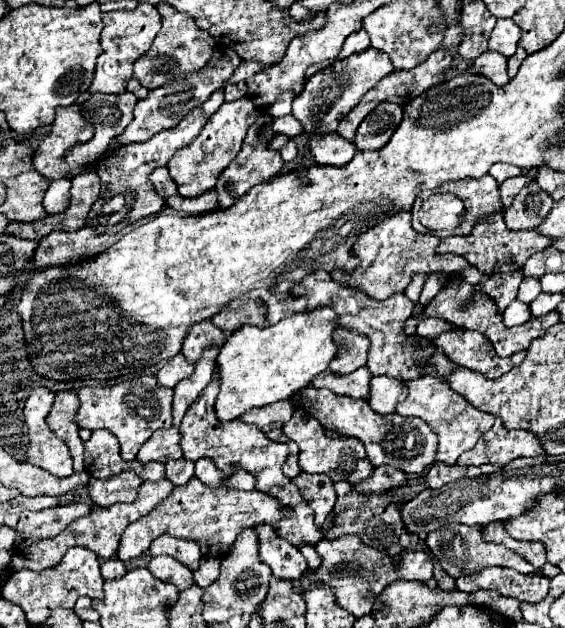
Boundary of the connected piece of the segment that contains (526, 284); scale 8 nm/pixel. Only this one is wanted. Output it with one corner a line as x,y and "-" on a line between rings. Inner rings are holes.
523,278
523,282
521,282
521,286
519,286
519,294
517,294
517,300
521,300
523,304
531,304
535,298
537,298
537,294
541,292
541,284
539,284
539,280
531,280
531,278

